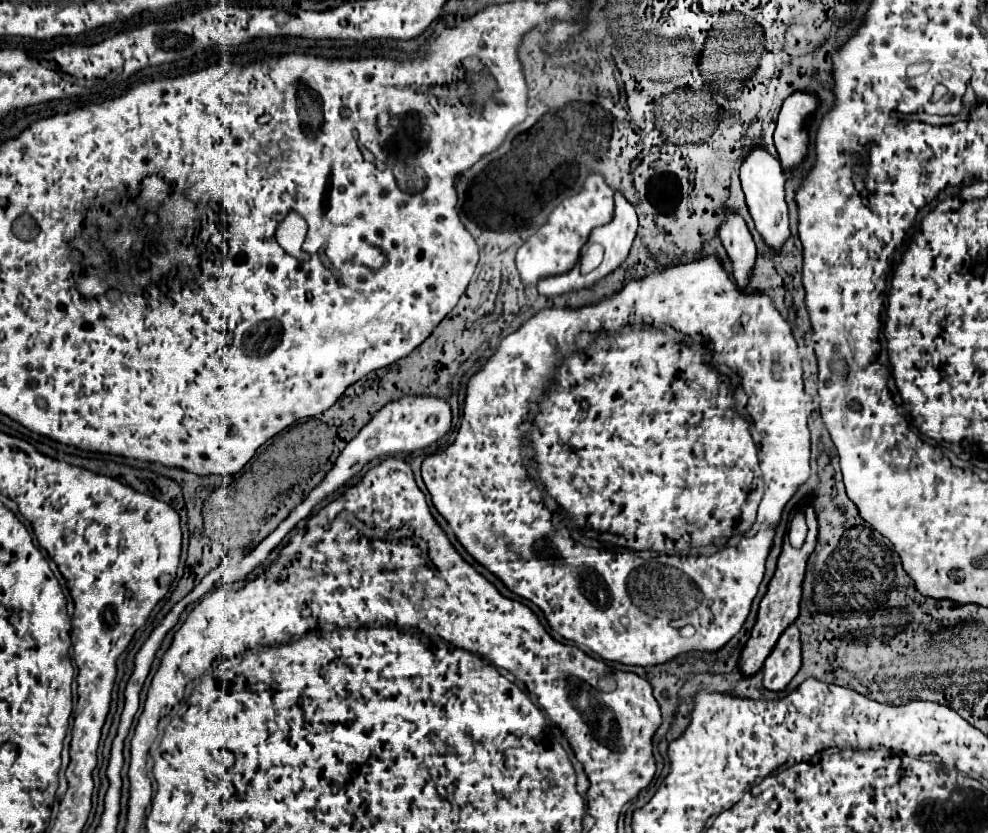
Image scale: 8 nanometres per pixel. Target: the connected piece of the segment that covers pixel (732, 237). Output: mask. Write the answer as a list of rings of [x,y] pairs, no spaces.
[[[736,213],[728,215],[726,223],[718,229],[718,237],[732,261],[732,273],[740,289],[746,289],[756,265],[756,245],[744,223]]]

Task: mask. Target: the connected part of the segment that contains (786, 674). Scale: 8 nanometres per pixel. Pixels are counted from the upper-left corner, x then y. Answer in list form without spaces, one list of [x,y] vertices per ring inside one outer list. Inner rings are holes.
[[[792,623],[778,639],[772,655],[764,661],[764,687],[782,691],[802,665],[800,659],[800,631]]]

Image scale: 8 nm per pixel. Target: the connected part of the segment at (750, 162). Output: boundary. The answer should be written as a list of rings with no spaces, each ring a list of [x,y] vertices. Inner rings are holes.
[[[754,149],[742,163],[740,167],[740,181],[742,181],[742,189],[746,195],[746,205],[748,211],[754,219],[756,231],[762,235],[764,243],[774,251],[780,253],[780,249],[784,247],[784,243],[790,239],[790,223],[788,223],[788,205],[786,205],[786,191],[784,191],[784,183],[786,177],[782,173],[780,161],[772,155],[768,155],[764,149]]]

